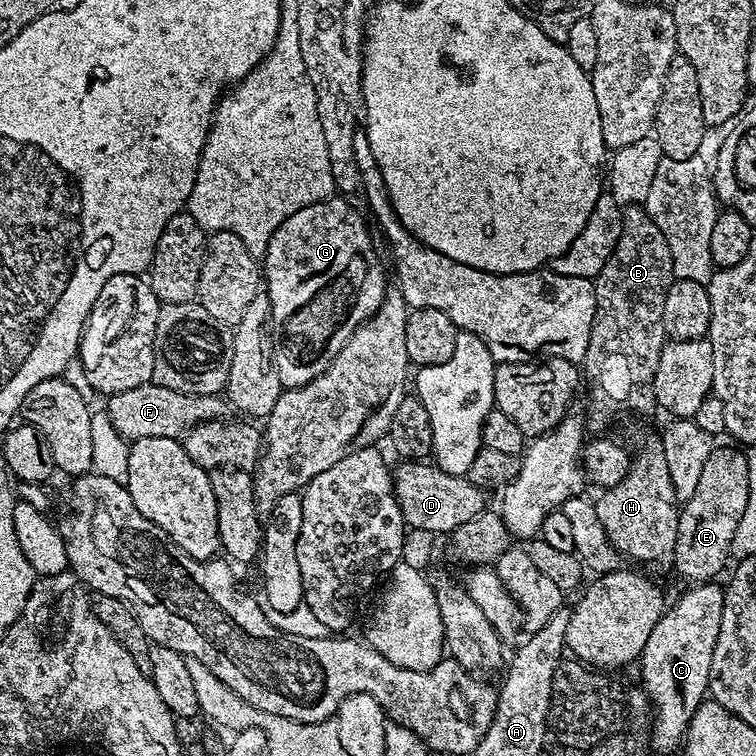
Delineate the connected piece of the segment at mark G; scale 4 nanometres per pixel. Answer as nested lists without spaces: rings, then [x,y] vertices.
[[[333,194],[322,202],[314,202],[314,206],[306,206],[298,210],[298,214],[290,214],[278,230],[274,230],[274,238],[270,238],[270,246],[266,246],[266,255],[262,257],[262,284],[270,298],[270,310],[272,311],[272,356],[276,359],[276,369],[278,378],[284,388],[297,388],[322,374],[334,362],[338,350],[348,344],[349,338],[358,330],[360,325],[372,316],[380,303],[384,300],[385,292],[389,291],[390,280],[384,277],[384,264],[380,261],[380,256],[376,253],[376,244],[372,241],[372,232],[368,229],[368,224],[364,221],[364,216],[351,204],[351,199],[340,194]]]

